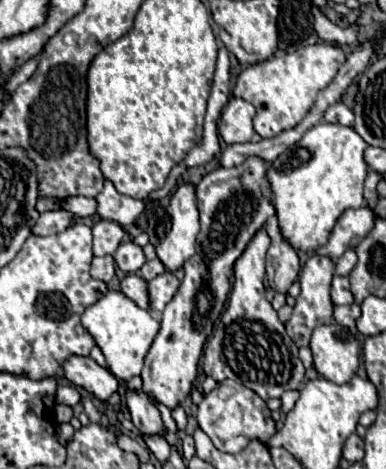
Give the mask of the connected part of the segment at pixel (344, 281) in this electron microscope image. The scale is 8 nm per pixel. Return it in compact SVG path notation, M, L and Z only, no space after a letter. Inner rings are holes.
M334 276L334 282L332 282L332 302L334 304L354 304L354 296L350 292L348 278Z

